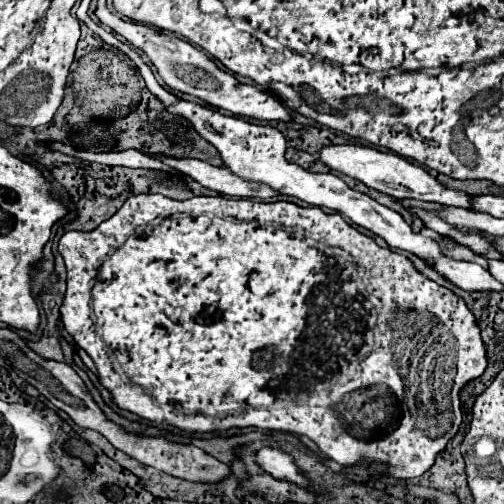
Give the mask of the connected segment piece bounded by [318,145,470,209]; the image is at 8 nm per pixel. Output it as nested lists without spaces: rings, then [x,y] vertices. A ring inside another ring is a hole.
[[[328,145],[322,147],[318,151],[318,159],[324,161],[326,167],[348,175],[356,181],[362,181],[366,187],[384,191],[396,199],[422,199],[422,201],[434,201],[440,205],[454,205],[454,207],[470,207],[470,197],[462,191],[452,191],[442,187],[428,171],[424,171],[420,165],[414,165],[410,161],[406,161],[400,155],[394,153],[382,153],[374,147],[366,147],[366,145]]]

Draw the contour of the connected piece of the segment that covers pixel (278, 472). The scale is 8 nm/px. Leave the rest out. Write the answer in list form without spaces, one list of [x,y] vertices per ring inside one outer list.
[[[264,447],[256,461],[260,463],[260,467],[270,473],[272,477],[276,479],[284,479],[284,481],[292,481],[292,483],[298,483],[298,485],[308,485],[308,481],[298,473],[292,457],[288,453],[282,453],[280,449],[270,449],[270,447]]]

